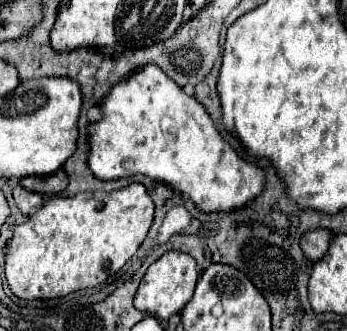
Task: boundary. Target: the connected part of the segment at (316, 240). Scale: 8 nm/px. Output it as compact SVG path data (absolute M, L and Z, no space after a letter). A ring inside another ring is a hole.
M313 229L313 231L307 231L301 235L299 245L307 259L317 261L327 253L329 241L331 241L331 233L327 229Z

